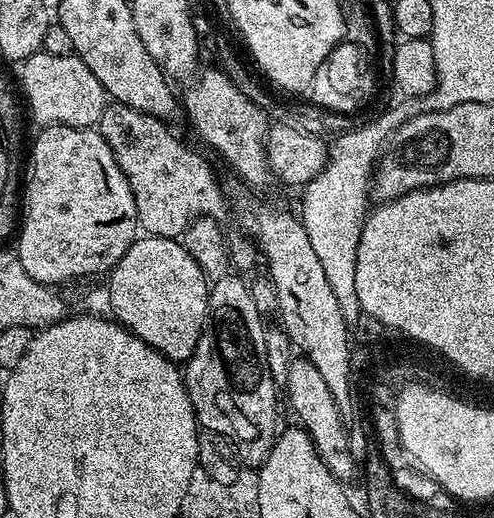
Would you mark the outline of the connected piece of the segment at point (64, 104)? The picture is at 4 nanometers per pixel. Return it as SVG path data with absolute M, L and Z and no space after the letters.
M38 51L24 59L23 95L27 98L27 107L39 125L58 125L60 127L89 127L98 124L101 113L109 105L109 96L97 77L90 72L85 61L72 53L57 57L48 51Z

